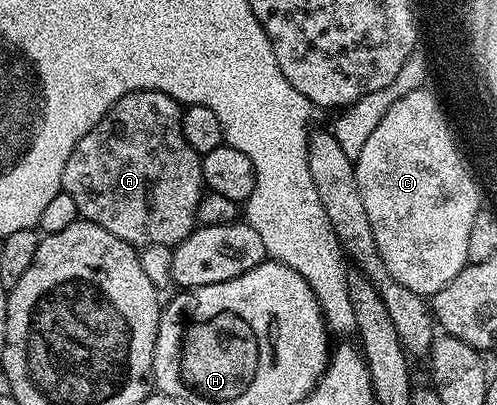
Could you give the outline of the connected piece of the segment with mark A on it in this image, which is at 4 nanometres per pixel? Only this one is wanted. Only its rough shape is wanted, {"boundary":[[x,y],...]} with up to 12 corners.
{"boundary":[[132,92],[61,186],[134,246],[176,246],[205,178],[182,105]]}

